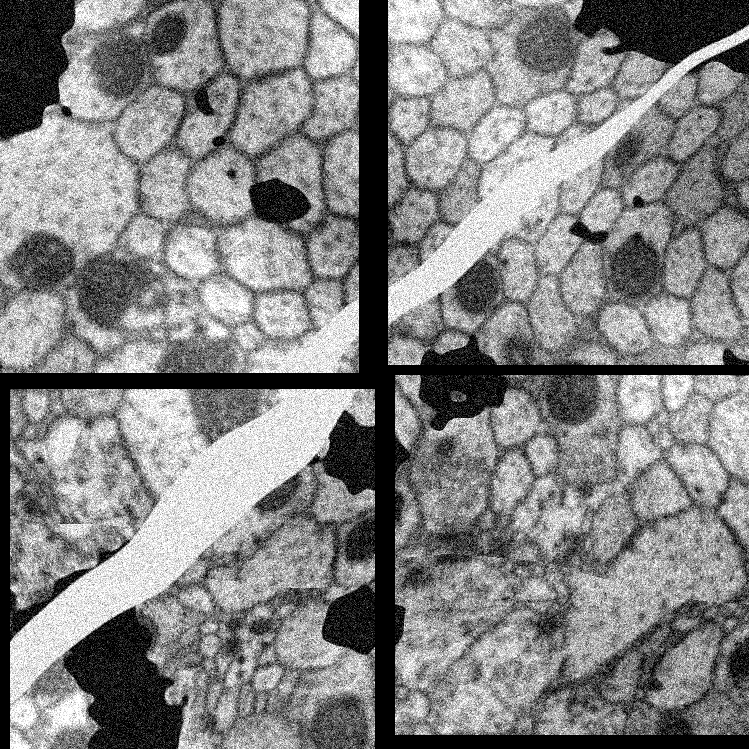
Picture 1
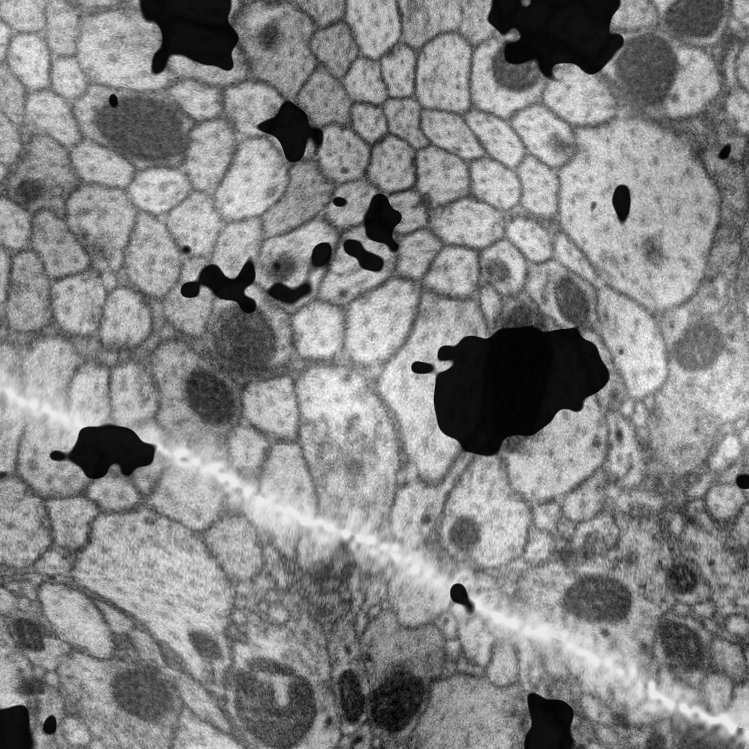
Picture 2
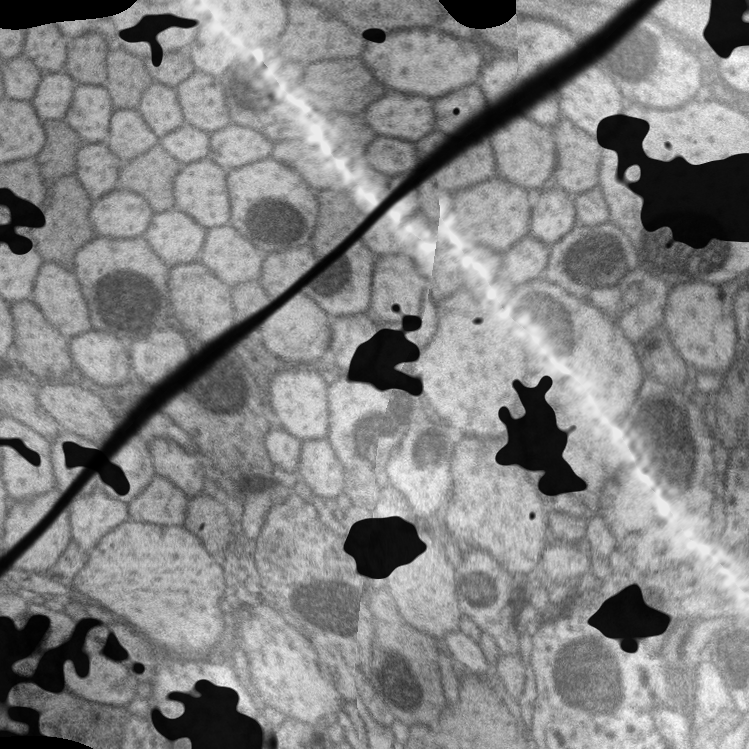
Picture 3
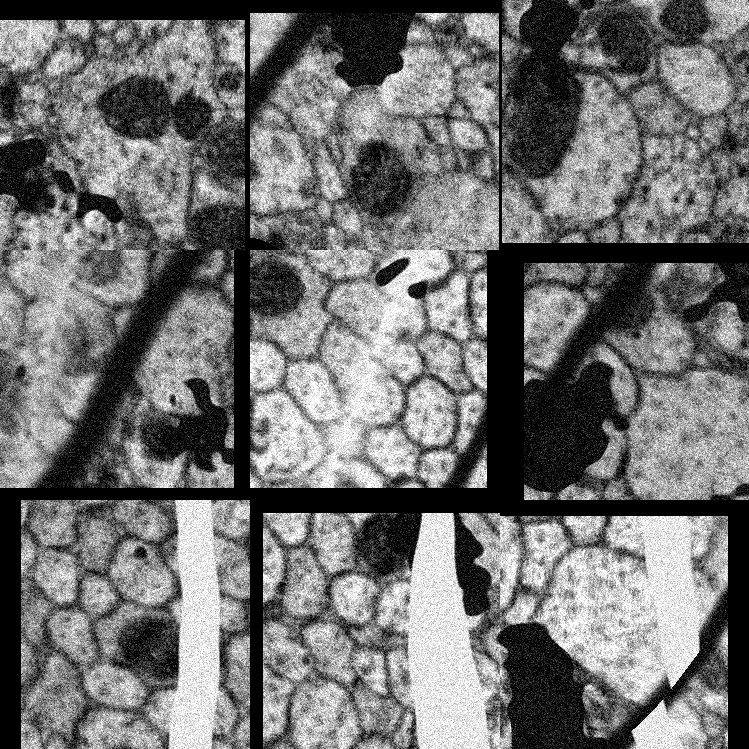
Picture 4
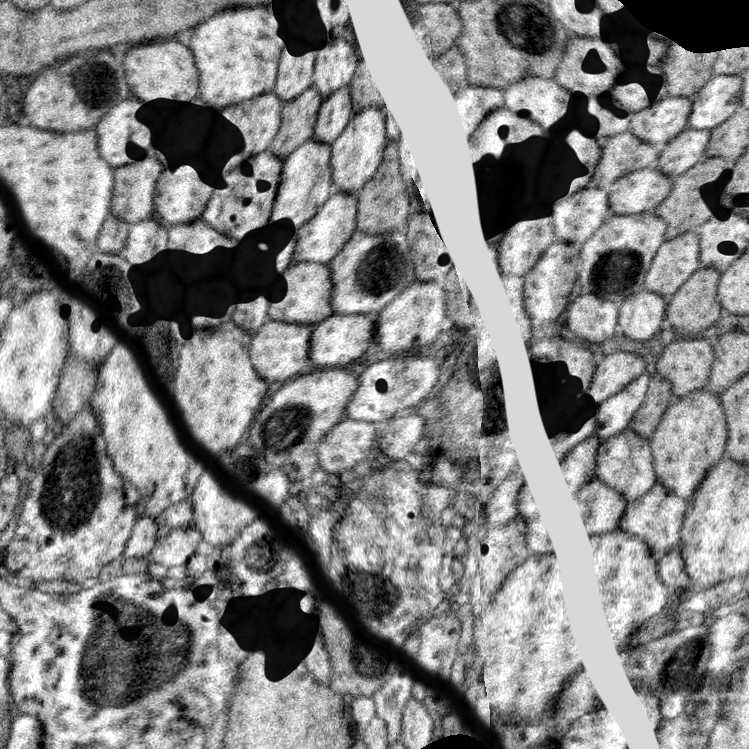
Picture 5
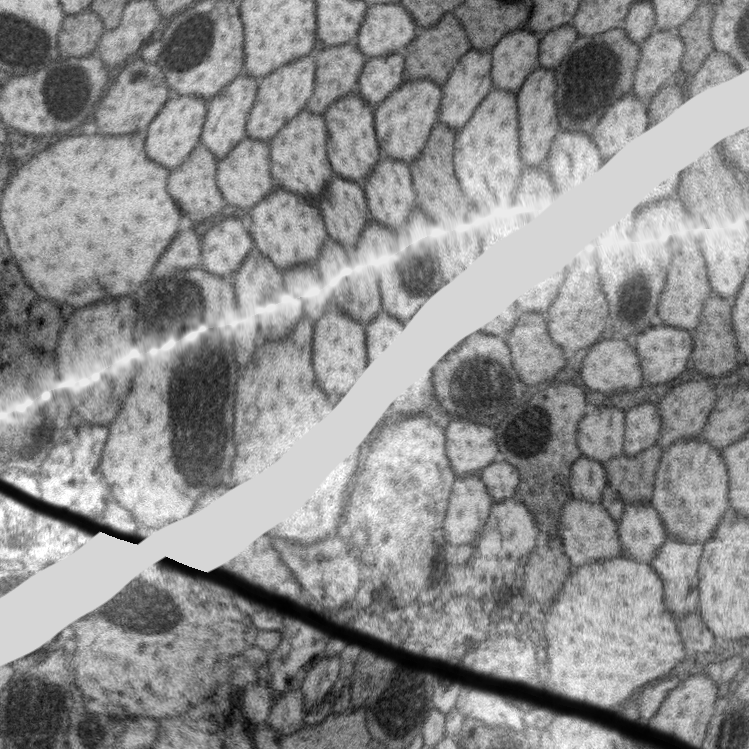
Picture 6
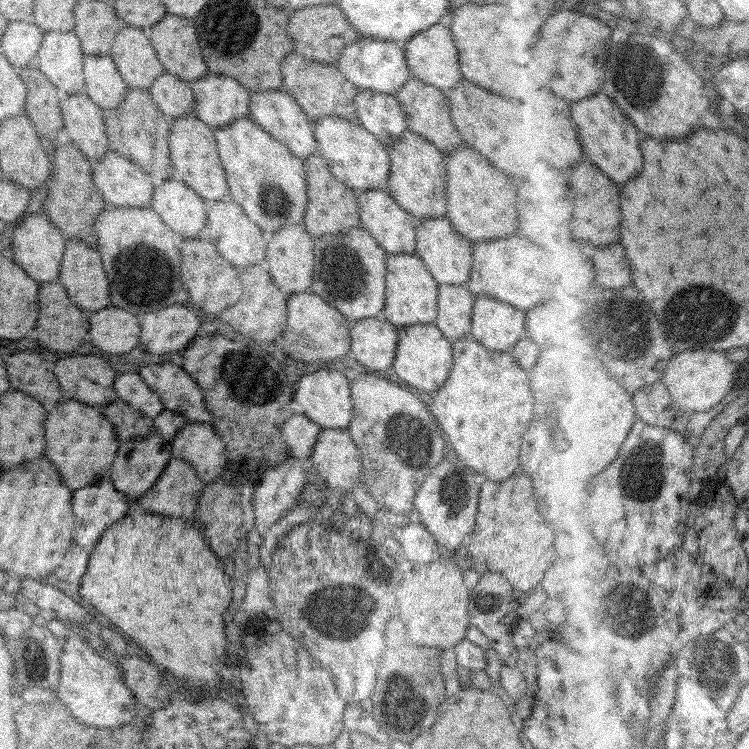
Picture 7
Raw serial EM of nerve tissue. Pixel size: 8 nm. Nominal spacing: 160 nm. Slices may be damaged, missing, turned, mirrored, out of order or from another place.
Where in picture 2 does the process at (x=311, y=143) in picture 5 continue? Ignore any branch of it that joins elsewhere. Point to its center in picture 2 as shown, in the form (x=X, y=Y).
(x=394, y=160)

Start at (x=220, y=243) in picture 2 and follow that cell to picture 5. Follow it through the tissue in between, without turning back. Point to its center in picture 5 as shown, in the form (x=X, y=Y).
(x=434, y=242)

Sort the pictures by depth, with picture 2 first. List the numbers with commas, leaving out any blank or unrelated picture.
2, 6, 4, 1, 7, 3, 5

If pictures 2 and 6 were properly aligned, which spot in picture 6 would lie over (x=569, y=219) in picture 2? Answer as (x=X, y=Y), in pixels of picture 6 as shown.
(x=178, y=224)

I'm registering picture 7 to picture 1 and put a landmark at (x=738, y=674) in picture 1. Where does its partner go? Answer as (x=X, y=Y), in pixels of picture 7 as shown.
(x=33, y=681)

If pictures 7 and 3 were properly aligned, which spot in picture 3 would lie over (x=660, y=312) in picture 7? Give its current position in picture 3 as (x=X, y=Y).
(x=636, y=244)

